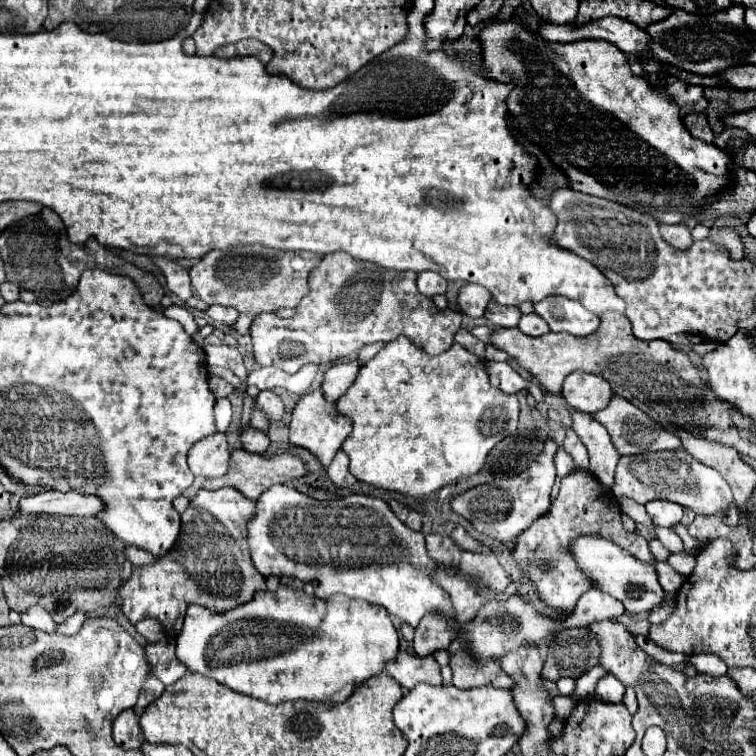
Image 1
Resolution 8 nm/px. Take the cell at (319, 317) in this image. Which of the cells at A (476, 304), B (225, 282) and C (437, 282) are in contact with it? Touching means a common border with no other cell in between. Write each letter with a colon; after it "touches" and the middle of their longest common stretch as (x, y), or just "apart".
A: touches (459, 311)
B: touches (308, 283)
C: touches (420, 292)

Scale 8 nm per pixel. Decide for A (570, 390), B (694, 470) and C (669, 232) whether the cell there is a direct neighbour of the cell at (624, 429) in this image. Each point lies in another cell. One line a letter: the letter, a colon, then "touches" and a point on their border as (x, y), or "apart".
A: touches (605, 406)
B: touches (650, 451)
C: apart

